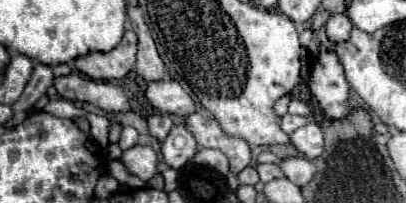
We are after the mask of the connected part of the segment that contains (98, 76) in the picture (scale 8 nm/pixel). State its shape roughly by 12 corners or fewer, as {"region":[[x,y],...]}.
{"region":[[127,30],[107,54],[75,60],[93,80],[121,80],[137,60],[137,34]]}

